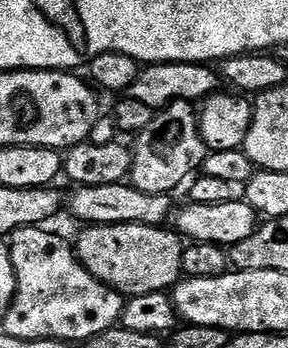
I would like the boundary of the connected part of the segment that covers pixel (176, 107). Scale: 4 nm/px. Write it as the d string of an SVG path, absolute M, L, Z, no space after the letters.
M183 100L161 109L152 118L152 122L148 122L145 130L137 133L133 140L134 157L128 180L136 190L148 195L174 194L182 183L185 185L201 169L208 155L201 134L199 113L194 104L188 104Z

